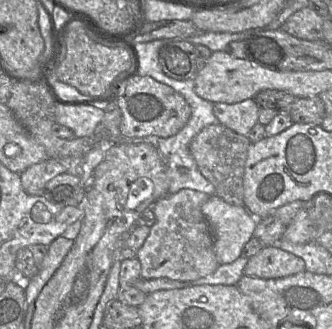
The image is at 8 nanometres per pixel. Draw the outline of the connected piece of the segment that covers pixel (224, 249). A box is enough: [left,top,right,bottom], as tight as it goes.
[202,195,261,265]

